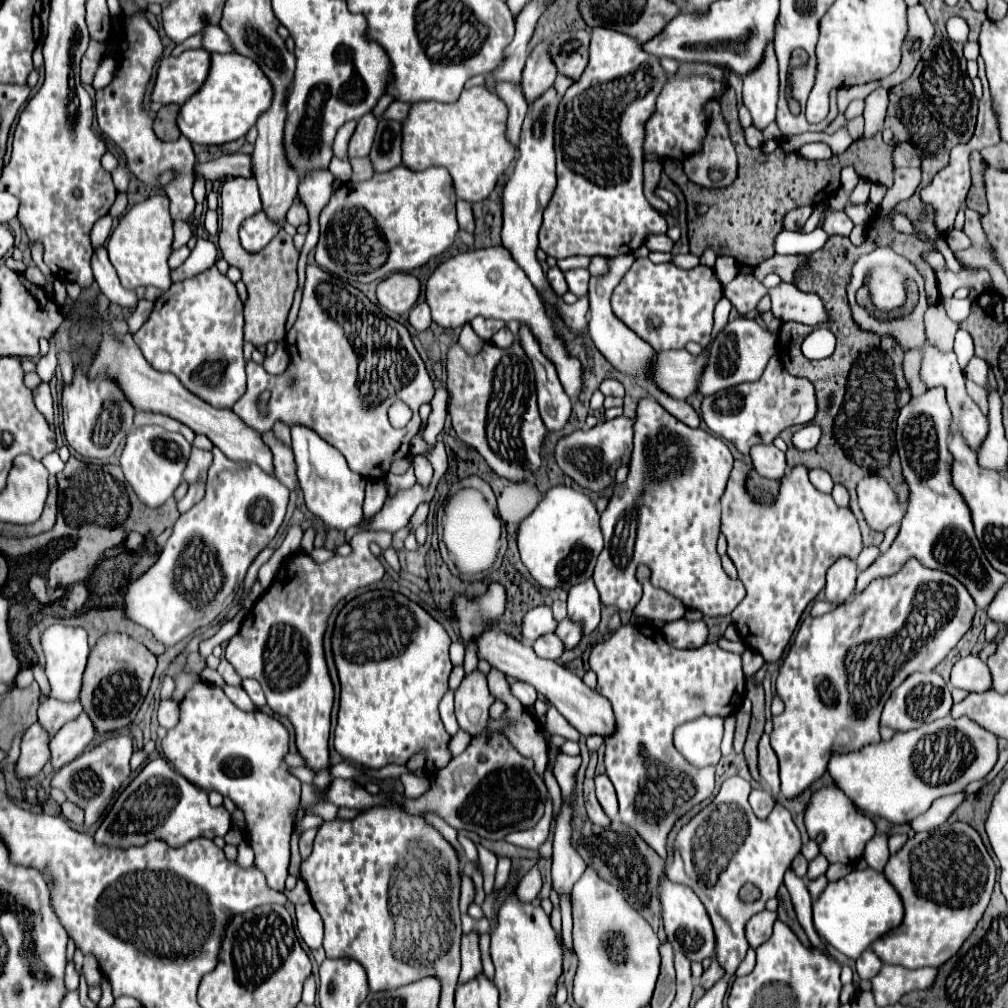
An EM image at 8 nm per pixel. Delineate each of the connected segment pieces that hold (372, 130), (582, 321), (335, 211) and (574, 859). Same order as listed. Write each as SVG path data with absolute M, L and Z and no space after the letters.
M368 113L358 121L358 127L350 139L350 147L348 147L348 155L352 157L368 157L368 149L372 149L372 141L376 137L376 125L378 119Z
M550 87L546 93L542 93L536 101L528 105L528 113L522 125L520 133L520 161L516 159L514 171L508 177L508 183L504 187L504 227L502 227L502 245L512 253L514 261L524 269L528 279L534 283L534 287L540 291L540 295L558 307L562 319L566 325L574 331L580 331L586 327L586 313L588 313L588 297L578 299L574 305L566 305L560 297L554 295L554 291L548 287L548 281L542 273L542 267L536 259L536 247L538 247L538 231L542 213L552 199L552 193L556 189L556 151L554 151L554 123L556 123L556 109L560 103L560 95L554 87Z
M400 165L388 173L376 173L368 181L348 181L330 199L320 213L320 241L316 245L316 263L348 283L370 283L398 271L412 271L426 265L432 257L444 253L458 233L456 191L452 177L444 167L412 171Z
M570 799L564 801L562 811L556 821L556 835L554 835L554 853L552 853L552 885L558 895L572 897L572 885L576 879L584 875L586 863L570 845Z

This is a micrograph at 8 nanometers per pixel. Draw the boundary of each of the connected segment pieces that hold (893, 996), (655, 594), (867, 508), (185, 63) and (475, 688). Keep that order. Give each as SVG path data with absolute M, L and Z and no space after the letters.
M884 965L872 979L872 993L878 1007L894 1005L904 993L930 989L936 983L936 967L904 969L902 965Z
M639 565L637 578L642 580L643 595L640 603L634 609L634 615L646 617L652 621L676 621L676 619L684 617L686 607L676 597L672 597L670 593L666 593L662 589L656 589L648 581L650 570L646 565Z
M870 473L857 485L859 506L866 521L876 531L886 531L890 525L900 523L906 505L898 501L896 491L877 473Z
M186 49L178 57L164 57L158 67L152 101L184 105L192 93L208 79L210 53L206 49Z
M474 669L464 677L460 689L456 689L456 719L460 729L478 735L488 721L488 709L492 703L494 699L492 693L488 693L486 675Z

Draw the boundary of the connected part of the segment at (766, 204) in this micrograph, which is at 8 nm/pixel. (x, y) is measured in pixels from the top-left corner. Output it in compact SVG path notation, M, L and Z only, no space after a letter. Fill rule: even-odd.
M726 87L718 99L724 121L728 121L728 131L732 133L732 143L736 145L738 153L738 175L732 185L724 189L704 189L688 177L684 177L682 161L664 161L666 175L676 181L687 201L687 224L690 253L702 255L704 249L710 249L716 255L730 255L738 261L738 265L756 267L764 259L772 257L774 251L774 237L782 231L782 217L802 205L820 205L828 201L840 185L840 171L846 165L852 165L860 177L870 179L874 183L882 183L886 187L894 181L894 167L892 167L892 151L890 147L882 145L882 133L872 139L858 139L854 141L842 155L830 157L828 161L804 161L798 155L784 155L776 149L772 155L762 155L760 149L750 149L744 143L744 133L738 123L738 107L736 107L736 93L732 87ZM698 205L708 205L706 215L694 213ZM728 215L728 217L726 217ZM716 247L716 249L714 249Z

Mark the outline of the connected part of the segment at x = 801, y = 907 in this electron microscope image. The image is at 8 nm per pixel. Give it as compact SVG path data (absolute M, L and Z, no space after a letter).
M788 869L788 873L784 875L784 885L786 885L788 891L790 891L790 897L792 897L796 915L798 915L798 921L800 921L802 929L806 931L810 943L812 943L816 949L822 949L822 953L828 953L826 945L824 945L822 939L818 937L818 933L816 933L816 929L814 929L814 923L812 923L812 901L810 901L810 893L808 893L808 889L806 889L806 883L804 883L792 869Z

